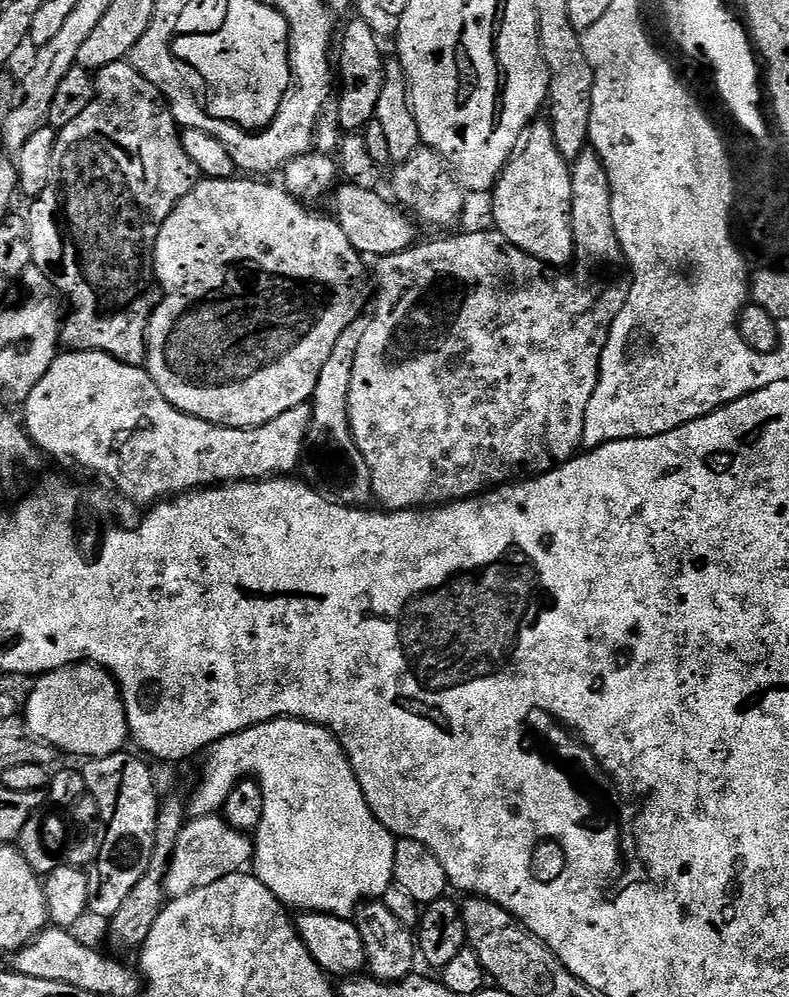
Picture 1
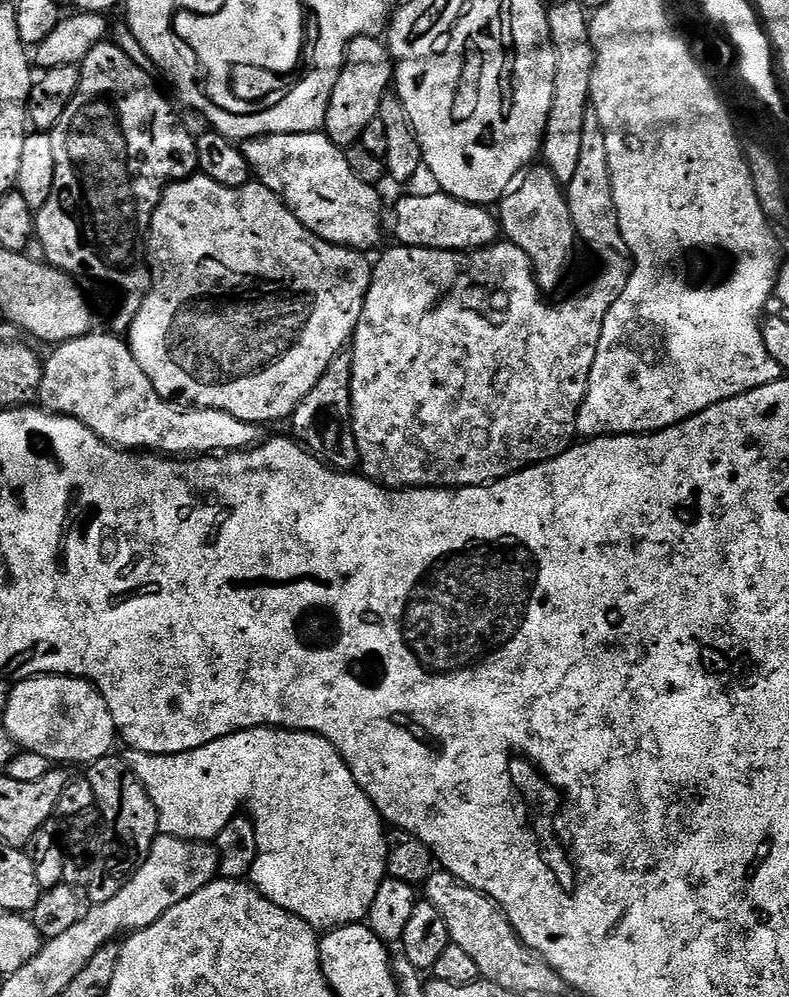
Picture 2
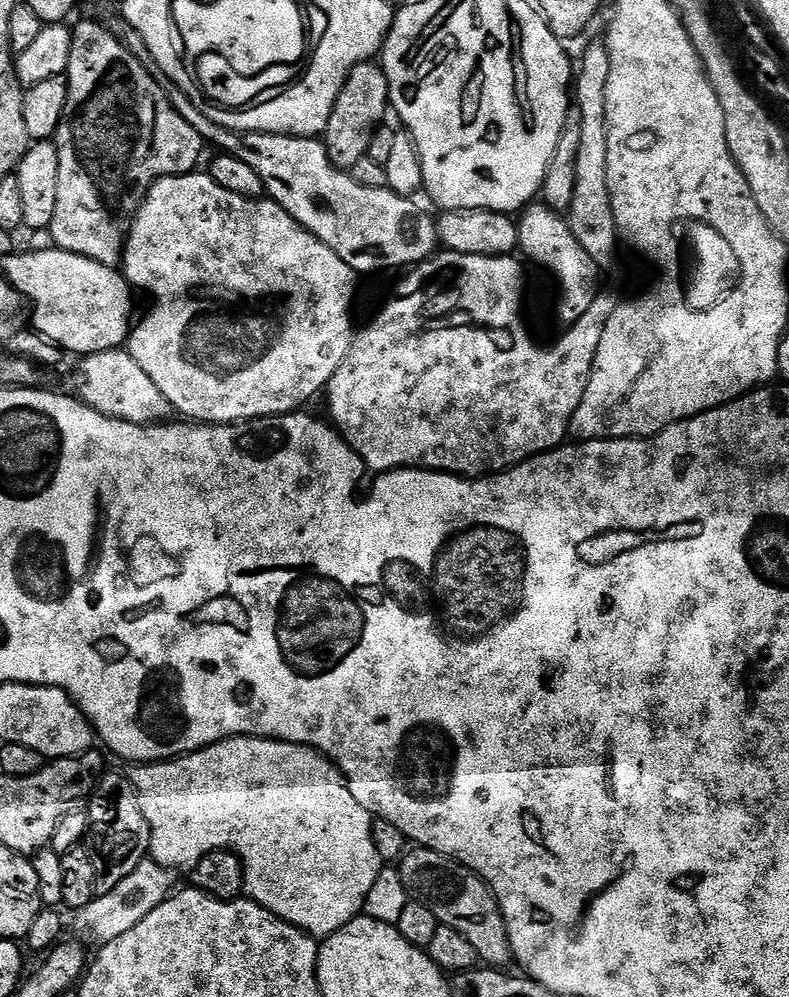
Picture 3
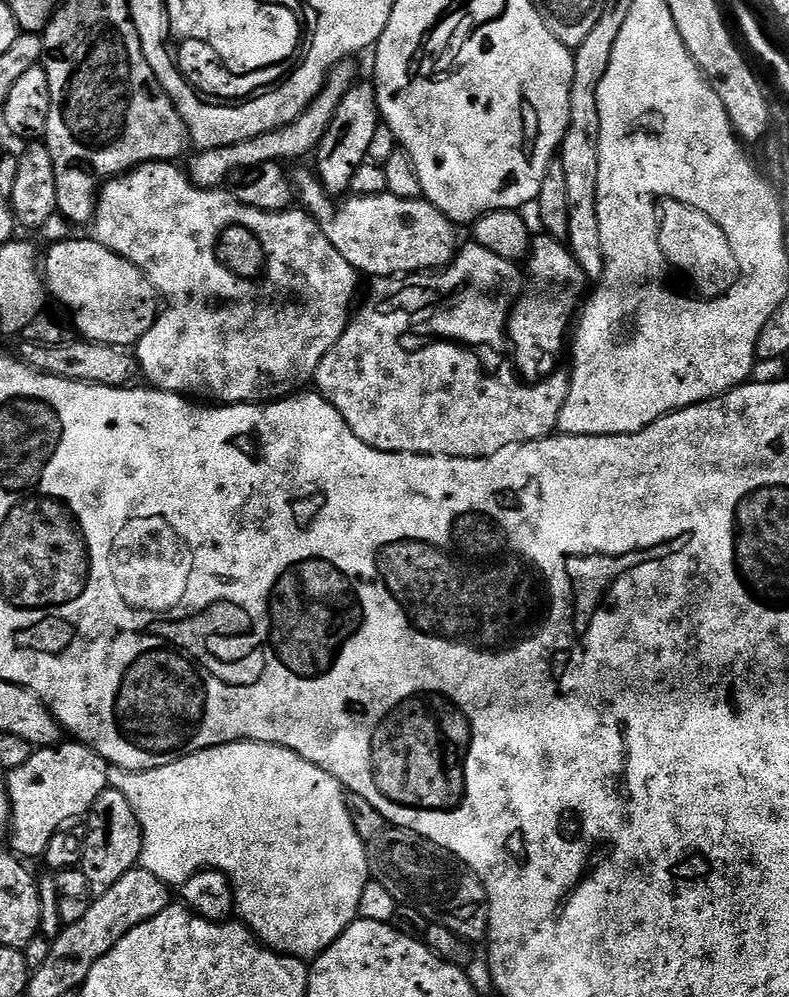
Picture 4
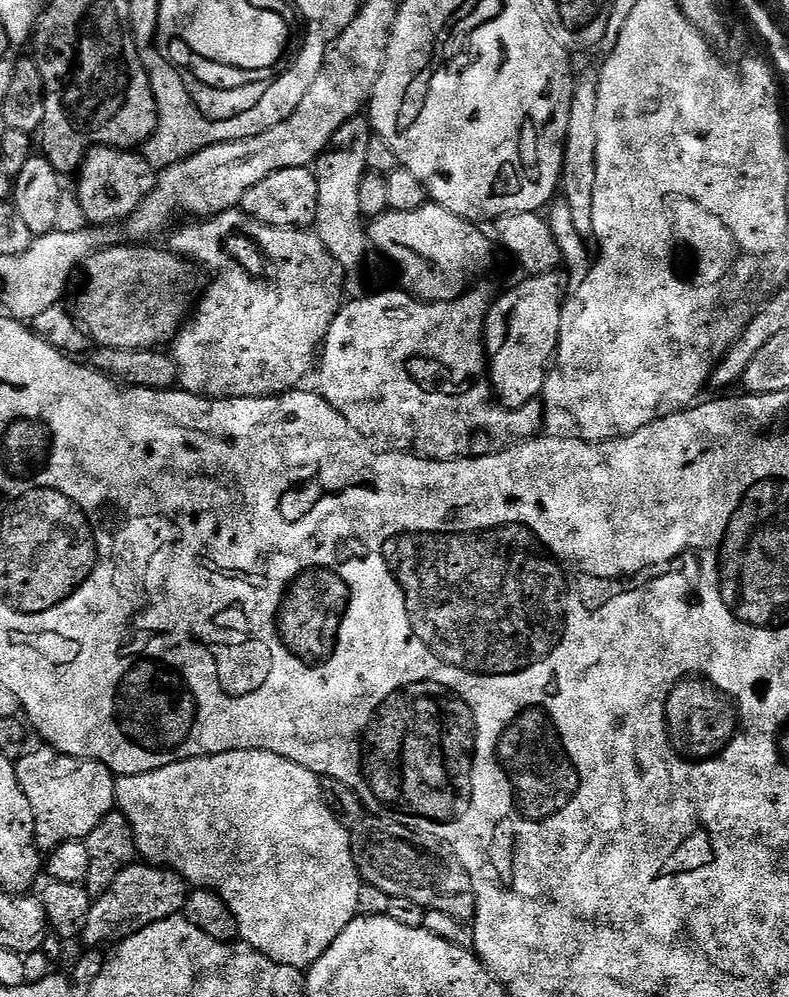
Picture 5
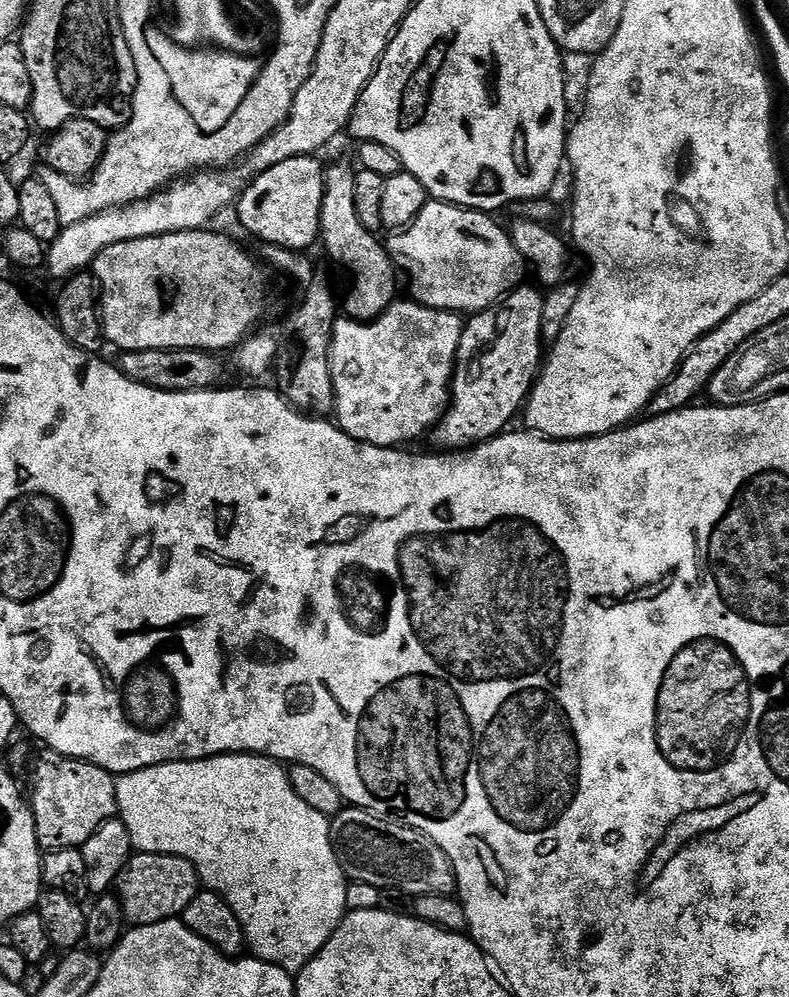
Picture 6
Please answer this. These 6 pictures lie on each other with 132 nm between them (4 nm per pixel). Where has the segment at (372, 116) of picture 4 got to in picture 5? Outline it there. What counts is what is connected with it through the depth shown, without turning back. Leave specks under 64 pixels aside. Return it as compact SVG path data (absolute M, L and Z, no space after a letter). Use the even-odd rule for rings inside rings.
M363 115L350 118L338 126L334 138L330 138L326 150L314 165L318 182L318 214L314 231L318 238L322 238L322 246L326 246L326 250L330 250L330 254L343 267L346 273L344 291L352 298L365 295L367 288L364 287L368 280L364 277L364 264L378 260L378 253L368 237L364 204L360 201L360 187L368 172L366 149L373 134L371 123Z

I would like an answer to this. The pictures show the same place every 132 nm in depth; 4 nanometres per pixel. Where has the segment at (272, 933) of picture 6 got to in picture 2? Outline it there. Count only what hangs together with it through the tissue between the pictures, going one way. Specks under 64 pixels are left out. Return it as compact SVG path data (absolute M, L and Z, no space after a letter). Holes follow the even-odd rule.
M267 726L262 728L246 728L242 732L231 732L228 736L223 736L222 738L218 738L214 742L210 742L206 746L202 746L201 748L195 748L194 750L190 750L189 752L183 752L182 754L174 754L173 756L155 756L154 754L146 754L145 752L137 752L133 751L130 756L130 763L132 769L136 771L136 777L139 778L144 784L144 789L148 791L150 794L150 798L154 802L154 806L158 810L158 814L160 815L160 832L166 836L177 836L178 838L182 838L183 840L202 840L205 842L215 841L216 835L222 830L222 826L226 826L226 822L230 822L230 818L234 818L241 811L240 808L245 804L247 811L250 813L253 822L256 824L256 833L258 834L258 858L254 862L254 866L252 867L252 874L250 877L251 883L254 885L257 890L263 896L266 897L270 902L274 902L278 907L282 910L286 910L287 912L294 913L298 918L302 918L310 925L311 928L315 928L317 930L331 930L334 928L341 928L342 926L346 926L347 924L359 924L361 921L365 919L368 915L368 911L371 910L371 907L374 903L375 894L378 893L378 888L382 885L385 877L388 876L388 837L386 835L386 821L383 816L381 816L380 811L376 809L374 806L374 802L370 797L366 795L366 793L362 790L362 786L358 786L358 782L354 778L354 774L348 768L348 764L345 760L340 757L340 752L337 748L331 744L329 740L325 736L317 736L315 732L297 732L291 728L269 728Z

